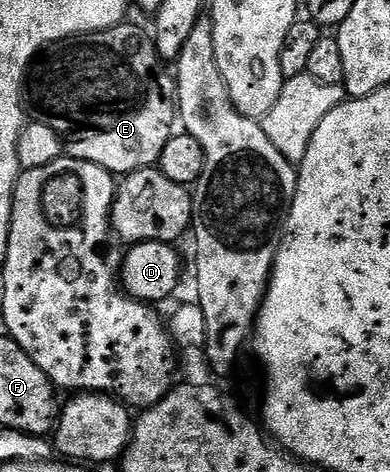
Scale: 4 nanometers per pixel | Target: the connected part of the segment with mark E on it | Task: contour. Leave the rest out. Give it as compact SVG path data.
M130 23L102 29L99 33L81 33L47 46L27 70L25 109L30 120L45 123L45 127L57 131L66 156L97 163L97 167L105 167L116 175L158 166L165 143L169 143L177 129L175 78L155 49L152 34Z

